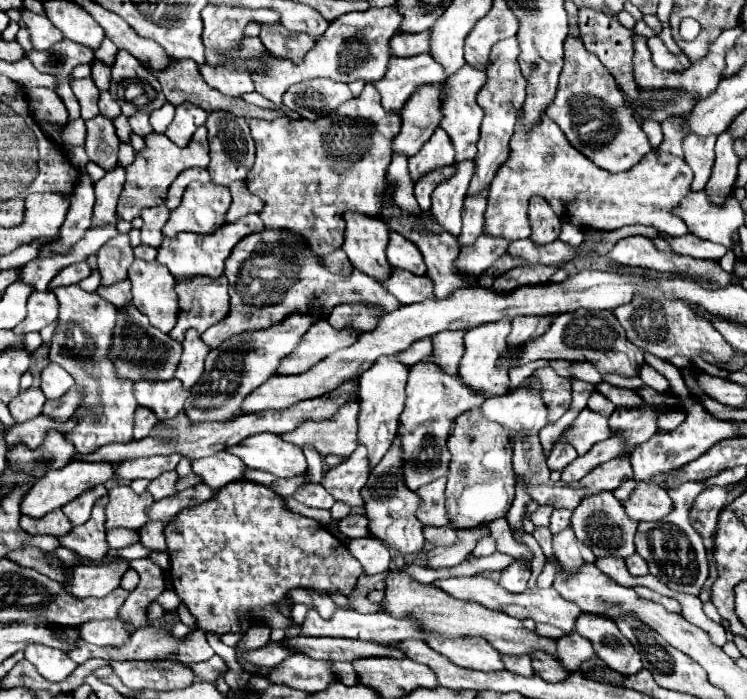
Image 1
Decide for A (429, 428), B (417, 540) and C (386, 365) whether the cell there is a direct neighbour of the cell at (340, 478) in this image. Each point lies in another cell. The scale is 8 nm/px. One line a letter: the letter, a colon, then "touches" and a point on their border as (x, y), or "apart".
A: apart
B: touches (363, 486)
C: touches (367, 453)

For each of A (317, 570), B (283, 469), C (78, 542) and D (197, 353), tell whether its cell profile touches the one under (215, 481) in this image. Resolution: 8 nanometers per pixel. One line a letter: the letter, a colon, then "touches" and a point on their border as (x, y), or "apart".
A: touches (227, 483)
B: touches (237, 457)
C: apart
D: apart

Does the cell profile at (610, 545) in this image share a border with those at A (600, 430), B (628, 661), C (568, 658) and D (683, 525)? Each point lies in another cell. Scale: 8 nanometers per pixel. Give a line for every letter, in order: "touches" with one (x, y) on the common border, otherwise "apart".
A: apart
B: apart
C: apart
D: touches (634, 538)

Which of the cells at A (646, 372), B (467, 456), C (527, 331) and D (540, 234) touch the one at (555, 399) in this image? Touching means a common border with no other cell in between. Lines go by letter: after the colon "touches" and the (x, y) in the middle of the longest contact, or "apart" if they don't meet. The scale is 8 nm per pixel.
A: apart
B: apart
C: apart
D: apart

